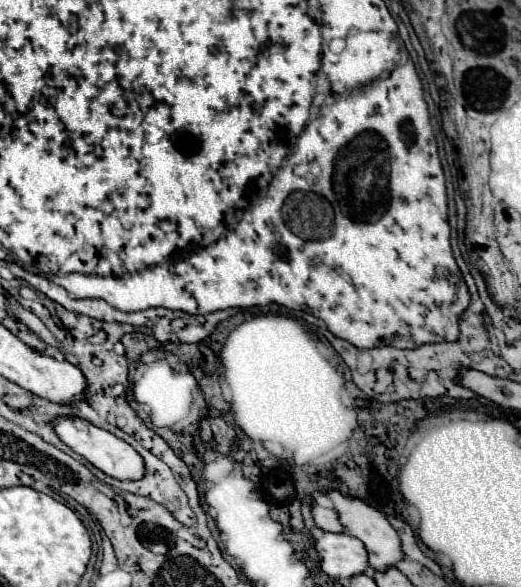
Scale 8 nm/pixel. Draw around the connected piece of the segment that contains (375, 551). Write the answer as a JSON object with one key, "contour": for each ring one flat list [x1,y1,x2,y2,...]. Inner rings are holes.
{"contour":[[330,491,328,495,330,495,332,503,334,503,334,509,338,509,338,513,340,513,340,521,342,521,346,533,350,533,352,537,360,539,360,541,366,545,368,555,370,555,370,565,372,565,376,571,386,571,386,569,390,569,390,567,396,567,396,563,404,559,404,551,402,551,398,533,394,531,394,527,388,523,388,519,386,519,378,509,374,509,372,505,368,505,368,503,362,501,362,499,344,497,344,495,338,493,338,491]]}

